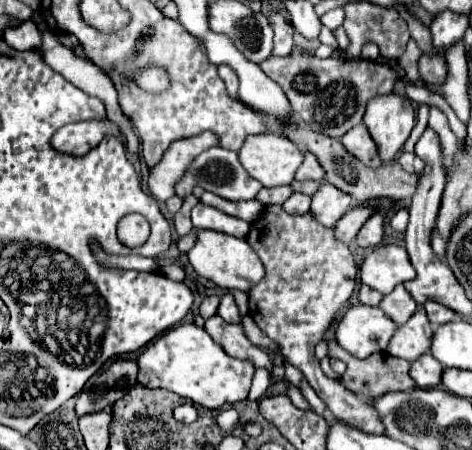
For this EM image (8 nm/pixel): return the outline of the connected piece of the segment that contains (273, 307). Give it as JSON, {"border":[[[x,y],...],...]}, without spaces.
{"border":[[[274,204],[266,206],[260,218],[250,222],[246,242],[260,254],[266,270],[262,282],[248,290],[250,316],[258,328],[270,340],[278,342],[284,360],[304,374],[336,418],[344,418],[366,432],[382,434],[384,426],[374,406],[354,396],[338,380],[326,376],[314,356],[314,346],[322,340],[336,312],[352,296],[356,286],[356,266],[348,246],[334,240],[332,228],[320,226],[310,214],[292,216]]]}

